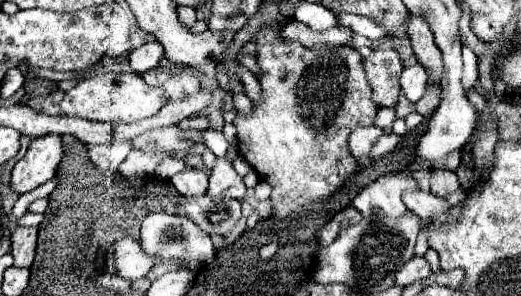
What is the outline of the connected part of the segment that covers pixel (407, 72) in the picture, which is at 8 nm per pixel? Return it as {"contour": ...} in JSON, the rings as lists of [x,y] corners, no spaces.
{"contour":[[[422,64],[404,68],[402,76],[400,76],[400,86],[402,86],[402,90],[410,102],[418,102],[424,96],[426,86],[428,86],[426,68]]]}

